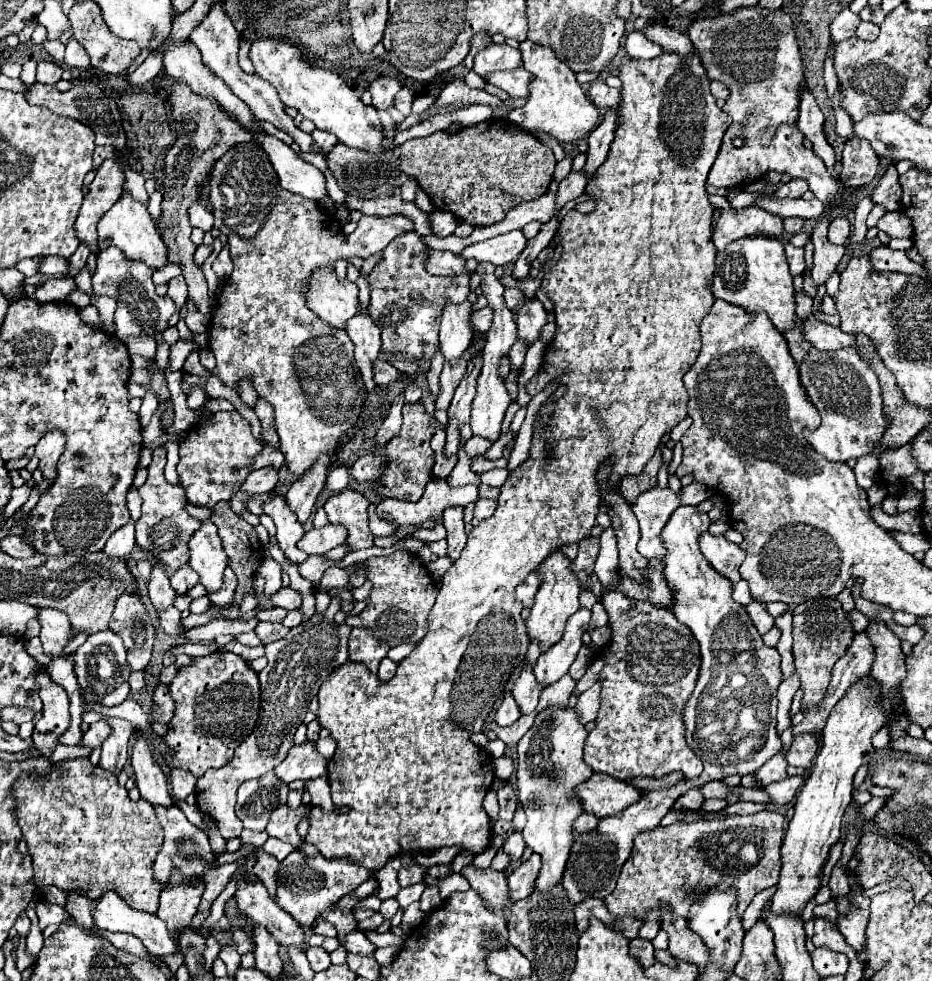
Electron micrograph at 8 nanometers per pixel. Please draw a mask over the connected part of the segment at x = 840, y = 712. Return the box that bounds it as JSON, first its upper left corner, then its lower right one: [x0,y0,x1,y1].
[771,676,885,914]

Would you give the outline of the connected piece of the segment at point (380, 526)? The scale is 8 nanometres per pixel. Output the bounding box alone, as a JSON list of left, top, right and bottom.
[369,502,395,536]

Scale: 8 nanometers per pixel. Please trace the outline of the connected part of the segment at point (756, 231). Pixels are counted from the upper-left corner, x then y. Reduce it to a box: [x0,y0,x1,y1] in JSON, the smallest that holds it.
[713,206,783,252]

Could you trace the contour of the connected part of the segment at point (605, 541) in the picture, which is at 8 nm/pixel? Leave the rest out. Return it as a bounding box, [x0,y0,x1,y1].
[583,528,703,780]

